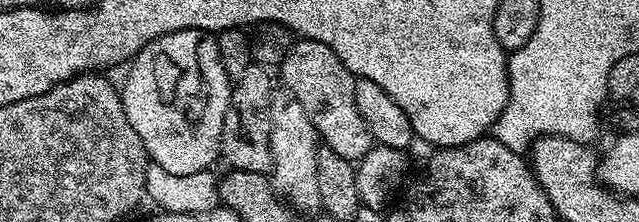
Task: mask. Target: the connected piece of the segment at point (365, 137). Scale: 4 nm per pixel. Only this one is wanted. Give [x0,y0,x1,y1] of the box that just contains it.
[278,39,374,162]

